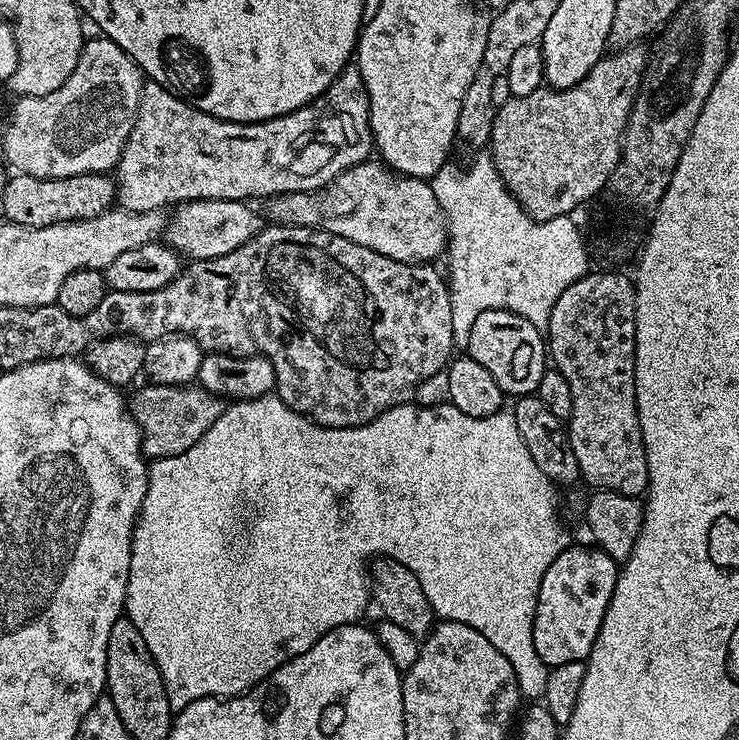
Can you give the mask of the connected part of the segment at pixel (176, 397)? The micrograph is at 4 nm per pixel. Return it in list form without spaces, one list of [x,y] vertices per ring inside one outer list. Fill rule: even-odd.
[[[151,382],[145,385],[145,388],[138,389],[130,396],[130,411],[140,427],[140,446],[145,457],[152,460],[177,456],[190,450],[190,446],[194,446],[194,442],[198,442],[198,438],[202,438],[202,434],[206,434],[214,422],[218,422],[226,407],[221,397],[210,394],[210,390],[199,386]]]

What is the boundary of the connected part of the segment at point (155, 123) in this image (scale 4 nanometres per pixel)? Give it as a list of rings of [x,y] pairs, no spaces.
[[[354,66],[344,68],[338,78],[329,86],[327,92],[323,92],[317,100],[312,100],[306,106],[294,110],[285,116],[279,116],[273,120],[263,120],[257,124],[235,124],[229,120],[219,120],[202,110],[198,110],[192,104],[175,96],[169,88],[151,82],[145,83],[142,90],[142,98],[138,106],[138,114],[134,122],[134,130],[130,130],[130,138],[126,138],[126,146],[120,155],[120,161],[114,169],[116,181],[115,203],[125,212],[159,212],[169,206],[183,204],[186,200],[242,200],[245,202],[256,202],[259,196],[271,198],[280,196],[284,192],[313,192],[327,186],[333,178],[341,176],[348,168],[356,164],[363,164],[373,155],[374,145],[372,143],[372,127],[368,124],[368,95],[366,86],[362,82],[362,74]]]

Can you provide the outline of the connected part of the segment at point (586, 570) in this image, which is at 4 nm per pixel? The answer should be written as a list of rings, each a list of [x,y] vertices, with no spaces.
[[[569,546],[558,554],[558,558],[554,558],[554,562],[550,562],[550,570],[542,574],[542,586],[538,590],[538,602],[534,610],[534,650],[538,650],[538,658],[542,658],[542,662],[547,664],[549,669],[566,666],[566,662],[587,661],[598,638],[598,630],[602,626],[606,610],[610,606],[617,575],[617,561],[595,546]]]

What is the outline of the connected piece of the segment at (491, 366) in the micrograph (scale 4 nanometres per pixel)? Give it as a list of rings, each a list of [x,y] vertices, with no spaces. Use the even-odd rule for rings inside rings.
[[[501,308],[486,310],[474,318],[466,352],[474,358],[474,362],[478,362],[478,366],[486,366],[486,370],[490,370],[490,375],[494,377],[494,382],[498,382],[500,389],[512,398],[533,395],[539,389],[542,374],[546,371],[546,340],[541,329],[534,327],[526,318]]]

